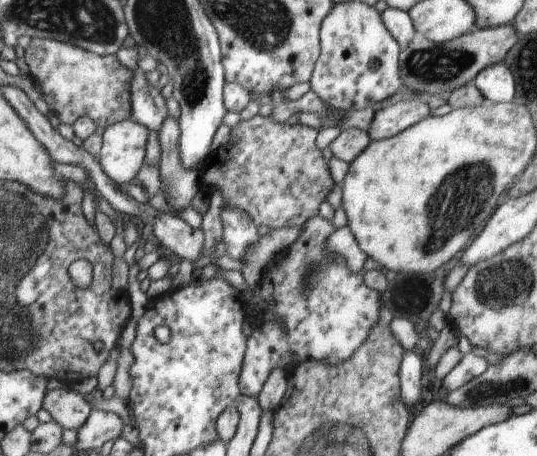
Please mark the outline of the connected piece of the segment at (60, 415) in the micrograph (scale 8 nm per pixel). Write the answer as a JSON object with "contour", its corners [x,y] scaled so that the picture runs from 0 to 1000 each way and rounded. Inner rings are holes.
{"contour":[[[132,844],[91,855],[82,895],[115,941],[147,941],[171,899],[160,871],[136,853]]]}

